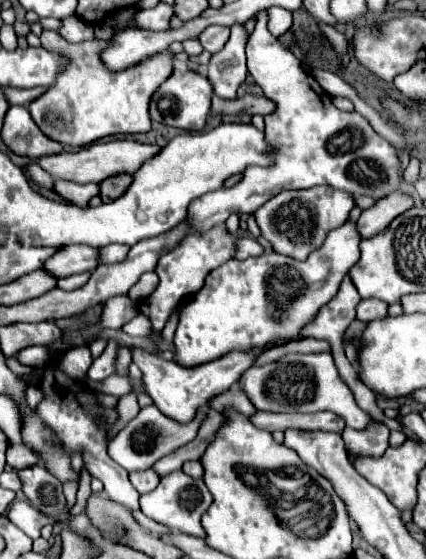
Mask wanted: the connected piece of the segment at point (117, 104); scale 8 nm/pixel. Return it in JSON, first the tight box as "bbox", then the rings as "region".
{"bbox":[28,29,172,147],"region":[[[44,29],[40,41],[42,47],[70,57],[70,67],[58,75],[56,83],[28,105],[30,115],[42,133],[62,145],[84,147],[108,135],[150,131],[150,97],[172,73],[172,51],[160,51],[134,67],[110,71],[102,63],[102,51],[110,45],[110,39],[104,41],[94,37],[92,41],[68,43],[60,33]]]}

